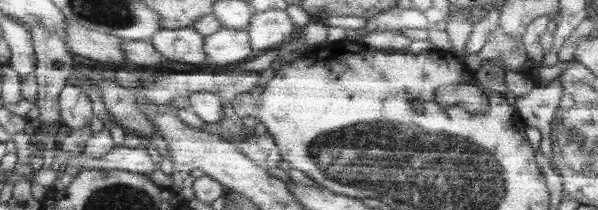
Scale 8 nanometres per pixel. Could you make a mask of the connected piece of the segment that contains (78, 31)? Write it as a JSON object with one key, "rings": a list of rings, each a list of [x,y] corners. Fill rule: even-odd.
{"rings":[[[81,23],[67,24],[67,44],[75,54],[100,63],[124,63],[128,60],[124,49],[125,39],[111,33],[104,33]]]}

